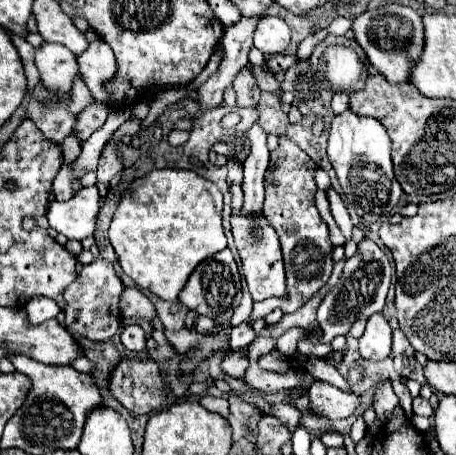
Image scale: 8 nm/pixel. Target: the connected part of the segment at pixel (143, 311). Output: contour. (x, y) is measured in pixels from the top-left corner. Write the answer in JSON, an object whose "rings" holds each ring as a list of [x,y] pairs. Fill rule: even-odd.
{"rings":[[[126,286],[120,296],[120,312],[124,318],[152,320],[156,316],[150,300],[138,288],[130,288],[130,286]]]}

